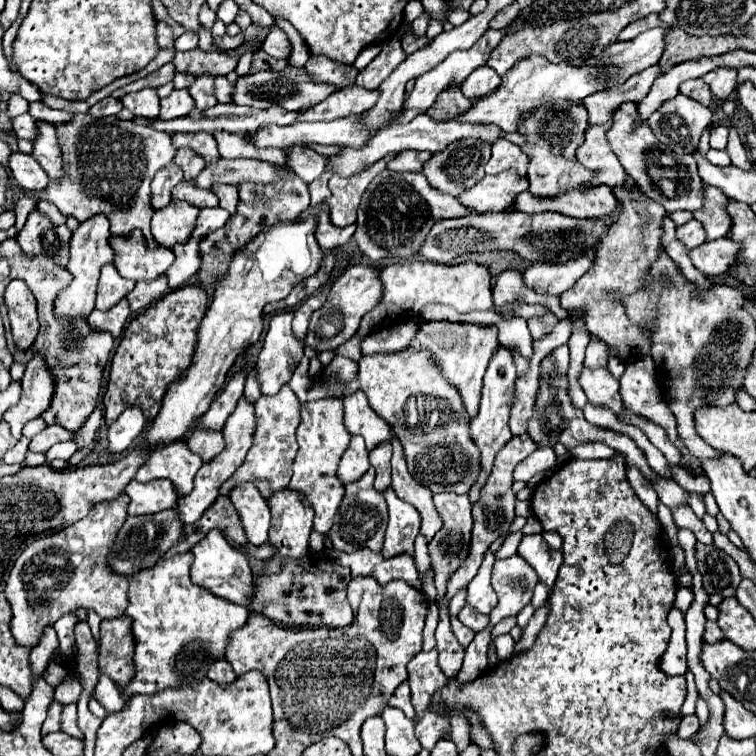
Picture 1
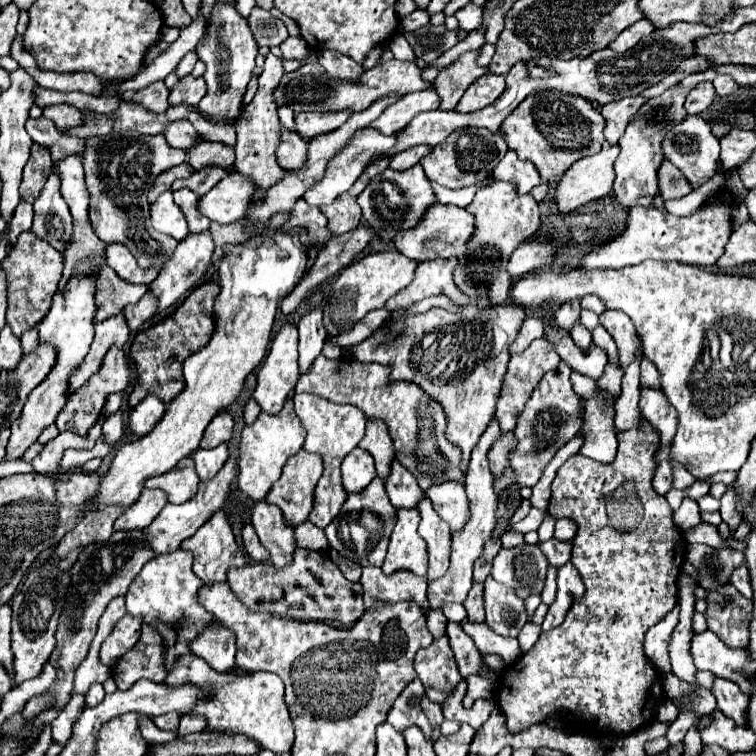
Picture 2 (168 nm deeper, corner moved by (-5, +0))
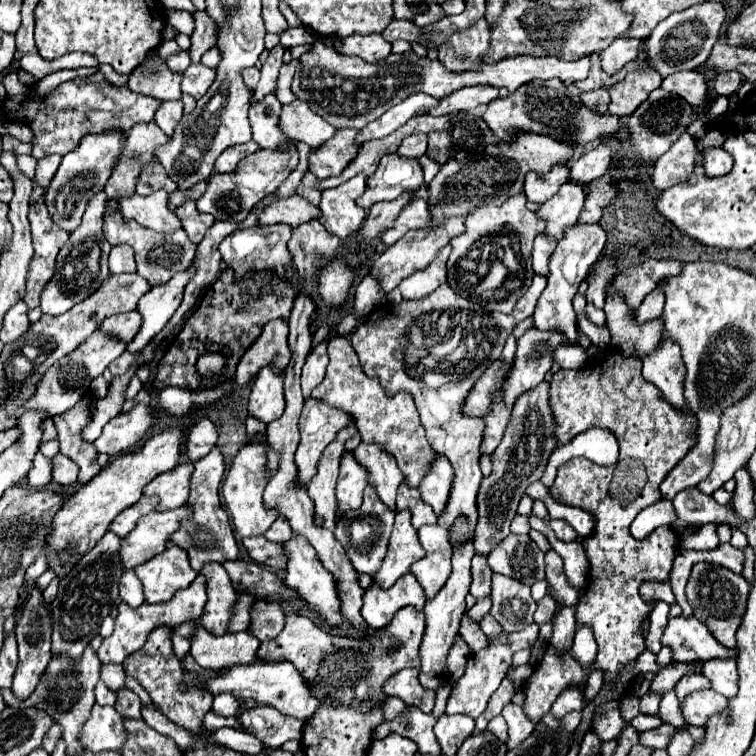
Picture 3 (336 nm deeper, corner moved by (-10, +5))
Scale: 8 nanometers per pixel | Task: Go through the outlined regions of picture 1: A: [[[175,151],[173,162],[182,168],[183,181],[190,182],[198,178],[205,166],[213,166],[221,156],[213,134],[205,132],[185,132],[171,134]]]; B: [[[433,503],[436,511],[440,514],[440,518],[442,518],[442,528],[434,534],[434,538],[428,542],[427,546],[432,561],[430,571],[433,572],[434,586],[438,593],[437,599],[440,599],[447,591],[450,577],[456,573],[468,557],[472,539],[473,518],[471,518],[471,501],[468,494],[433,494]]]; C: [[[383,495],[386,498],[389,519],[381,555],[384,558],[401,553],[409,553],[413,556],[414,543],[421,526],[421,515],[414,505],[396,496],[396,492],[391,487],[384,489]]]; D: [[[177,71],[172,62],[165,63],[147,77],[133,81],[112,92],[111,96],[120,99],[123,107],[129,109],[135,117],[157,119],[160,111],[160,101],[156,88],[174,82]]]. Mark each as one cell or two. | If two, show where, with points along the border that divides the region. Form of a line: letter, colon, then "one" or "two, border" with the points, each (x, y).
A: two, border (177, 149), (180, 146), (188, 146), (201, 157), (206, 165)
B: one
C: one
D: two, border (154, 90), (151, 87), (140, 88), (127, 92), (121, 99)

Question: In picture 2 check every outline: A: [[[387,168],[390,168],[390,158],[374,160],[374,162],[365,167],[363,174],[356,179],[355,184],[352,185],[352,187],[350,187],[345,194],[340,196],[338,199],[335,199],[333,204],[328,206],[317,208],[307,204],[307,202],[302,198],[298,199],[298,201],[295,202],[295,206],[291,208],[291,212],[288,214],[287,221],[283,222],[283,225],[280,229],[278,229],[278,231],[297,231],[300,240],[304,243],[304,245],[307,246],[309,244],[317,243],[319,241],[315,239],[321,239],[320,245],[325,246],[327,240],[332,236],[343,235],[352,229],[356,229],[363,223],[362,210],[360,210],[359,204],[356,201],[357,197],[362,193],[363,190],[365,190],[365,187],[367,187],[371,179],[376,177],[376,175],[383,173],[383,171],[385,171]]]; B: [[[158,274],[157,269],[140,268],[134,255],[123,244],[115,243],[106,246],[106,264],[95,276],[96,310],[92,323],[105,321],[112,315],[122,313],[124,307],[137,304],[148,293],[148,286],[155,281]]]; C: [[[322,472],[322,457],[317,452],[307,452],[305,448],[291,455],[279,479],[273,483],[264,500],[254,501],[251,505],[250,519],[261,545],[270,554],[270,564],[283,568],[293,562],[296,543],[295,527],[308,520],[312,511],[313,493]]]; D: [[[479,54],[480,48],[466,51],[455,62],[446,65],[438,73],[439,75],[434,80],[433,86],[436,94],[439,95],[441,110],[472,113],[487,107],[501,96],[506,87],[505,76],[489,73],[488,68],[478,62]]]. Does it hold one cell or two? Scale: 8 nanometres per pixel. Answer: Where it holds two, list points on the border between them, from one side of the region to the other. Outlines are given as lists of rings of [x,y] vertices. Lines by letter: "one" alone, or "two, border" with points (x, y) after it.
A: two, border (320, 208), (327, 219), (327, 229), (332, 235)
B: two, border (106, 263), (121, 278), (147, 286)
C: two, border (264, 501), (274, 504), (282, 513), (285, 522), (294, 528)
D: two, border (488, 72), (480, 76), (464, 91), (454, 109)

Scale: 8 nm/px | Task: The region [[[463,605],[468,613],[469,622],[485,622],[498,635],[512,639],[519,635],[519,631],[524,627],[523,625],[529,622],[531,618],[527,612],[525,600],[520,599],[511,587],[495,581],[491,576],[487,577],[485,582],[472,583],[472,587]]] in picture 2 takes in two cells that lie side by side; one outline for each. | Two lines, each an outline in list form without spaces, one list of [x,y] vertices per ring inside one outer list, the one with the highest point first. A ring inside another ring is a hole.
[[[491,576],[484,582],[484,608],[485,623],[502,637],[516,638],[531,618],[525,600]]]
[[[473,582],[467,594],[466,601],[463,603],[468,613],[468,620],[472,623],[485,622],[484,608],[484,582]]]

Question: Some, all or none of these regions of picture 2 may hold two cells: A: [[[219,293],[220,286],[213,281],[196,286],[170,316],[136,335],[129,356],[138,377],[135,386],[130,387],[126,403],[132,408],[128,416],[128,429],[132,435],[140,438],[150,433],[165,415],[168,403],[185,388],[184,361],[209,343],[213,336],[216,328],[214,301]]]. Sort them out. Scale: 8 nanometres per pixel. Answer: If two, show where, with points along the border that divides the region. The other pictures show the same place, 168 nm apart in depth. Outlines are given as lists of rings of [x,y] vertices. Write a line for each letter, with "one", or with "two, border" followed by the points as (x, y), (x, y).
A: two, border (167, 404), (156, 394), (148, 394), (132, 408)

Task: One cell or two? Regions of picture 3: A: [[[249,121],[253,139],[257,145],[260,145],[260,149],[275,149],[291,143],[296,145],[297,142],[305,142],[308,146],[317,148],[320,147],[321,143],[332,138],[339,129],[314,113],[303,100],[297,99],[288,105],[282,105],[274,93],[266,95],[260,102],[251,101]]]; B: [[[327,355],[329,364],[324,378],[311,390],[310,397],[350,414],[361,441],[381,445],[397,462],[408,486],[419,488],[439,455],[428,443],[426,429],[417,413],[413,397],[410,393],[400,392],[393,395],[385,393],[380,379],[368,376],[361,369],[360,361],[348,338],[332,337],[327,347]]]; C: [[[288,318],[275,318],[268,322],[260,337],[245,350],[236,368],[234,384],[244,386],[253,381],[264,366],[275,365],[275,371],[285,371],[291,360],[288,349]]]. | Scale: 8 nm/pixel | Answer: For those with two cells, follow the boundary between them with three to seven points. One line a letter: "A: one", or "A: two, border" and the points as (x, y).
A: two, border (283, 105), (280, 110), (279, 126), (288, 136), (297, 141)
B: one
C: one

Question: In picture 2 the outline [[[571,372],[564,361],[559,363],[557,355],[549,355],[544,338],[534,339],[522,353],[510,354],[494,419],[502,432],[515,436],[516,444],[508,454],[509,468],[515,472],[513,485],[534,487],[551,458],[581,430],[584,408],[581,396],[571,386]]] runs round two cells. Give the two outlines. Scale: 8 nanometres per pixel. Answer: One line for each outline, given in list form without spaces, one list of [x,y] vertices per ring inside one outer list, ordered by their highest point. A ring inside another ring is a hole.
[[[544,338],[534,339],[522,353],[510,354],[509,364],[503,376],[503,384],[496,398],[494,414],[494,419],[502,432],[512,432],[515,429],[516,419],[523,412],[524,405],[531,397],[535,386],[539,384],[545,373],[556,369],[559,365],[559,357],[549,355],[549,343]]]
[[[560,361],[556,369],[545,373],[531,392],[523,412],[517,417],[512,431],[516,444],[508,454],[509,468],[515,472],[513,485],[516,483],[521,488],[534,487],[542,479],[543,470],[551,458],[581,430],[584,408],[581,396],[571,386],[571,372],[571,367]]]

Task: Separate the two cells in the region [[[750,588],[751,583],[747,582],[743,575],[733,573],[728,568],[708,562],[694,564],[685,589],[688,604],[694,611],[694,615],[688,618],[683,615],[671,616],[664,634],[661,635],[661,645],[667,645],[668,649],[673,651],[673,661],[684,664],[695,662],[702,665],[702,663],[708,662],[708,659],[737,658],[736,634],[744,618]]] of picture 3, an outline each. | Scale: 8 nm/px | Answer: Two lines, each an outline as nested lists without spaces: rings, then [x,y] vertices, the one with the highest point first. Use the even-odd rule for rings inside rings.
[[[700,562],[692,567],[685,593],[694,617],[706,625],[717,642],[727,648],[735,648],[736,634],[744,618],[750,588],[751,583],[747,582],[743,575],[717,564]]]
[[[683,615],[671,616],[665,627],[664,634],[661,635],[661,645],[667,645],[668,649],[673,651],[673,661],[683,662],[684,664],[695,662],[698,665],[702,665],[702,663],[708,662],[708,659],[737,658],[736,647],[727,648],[717,642],[712,632],[694,615],[688,618]]]

